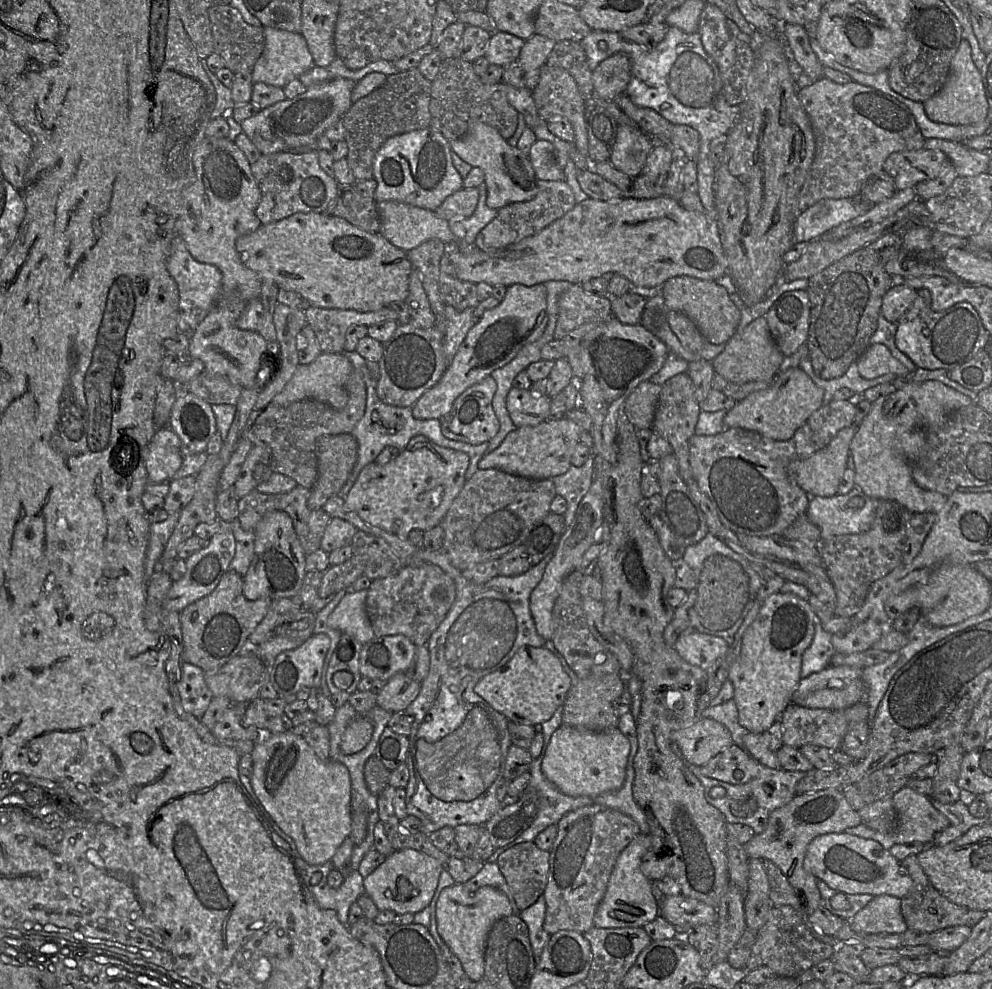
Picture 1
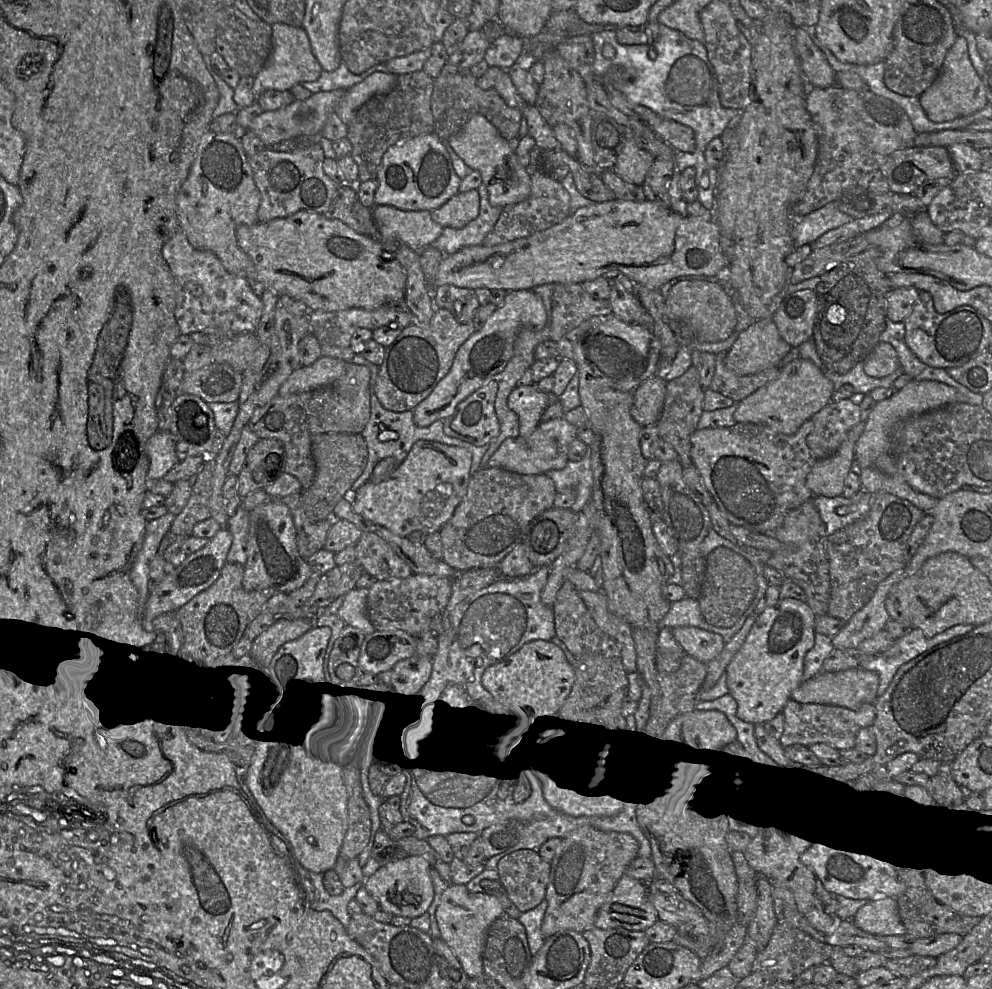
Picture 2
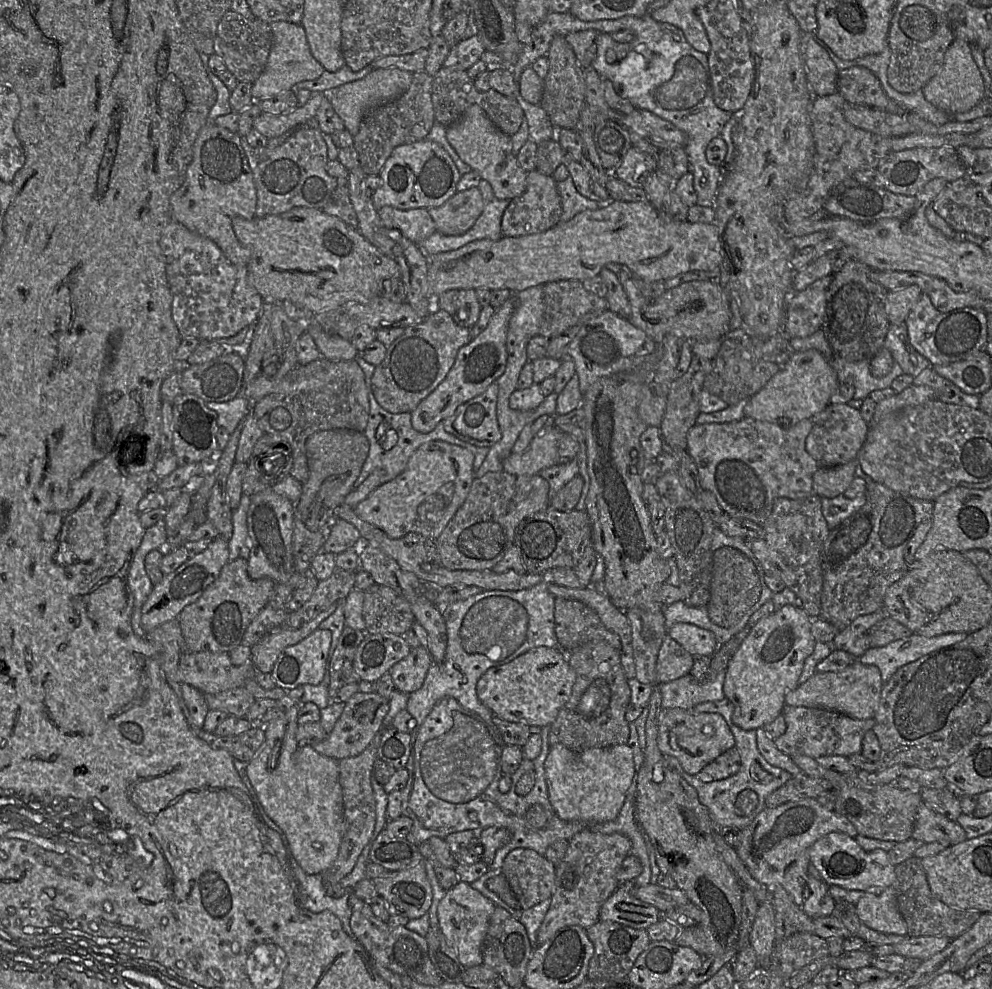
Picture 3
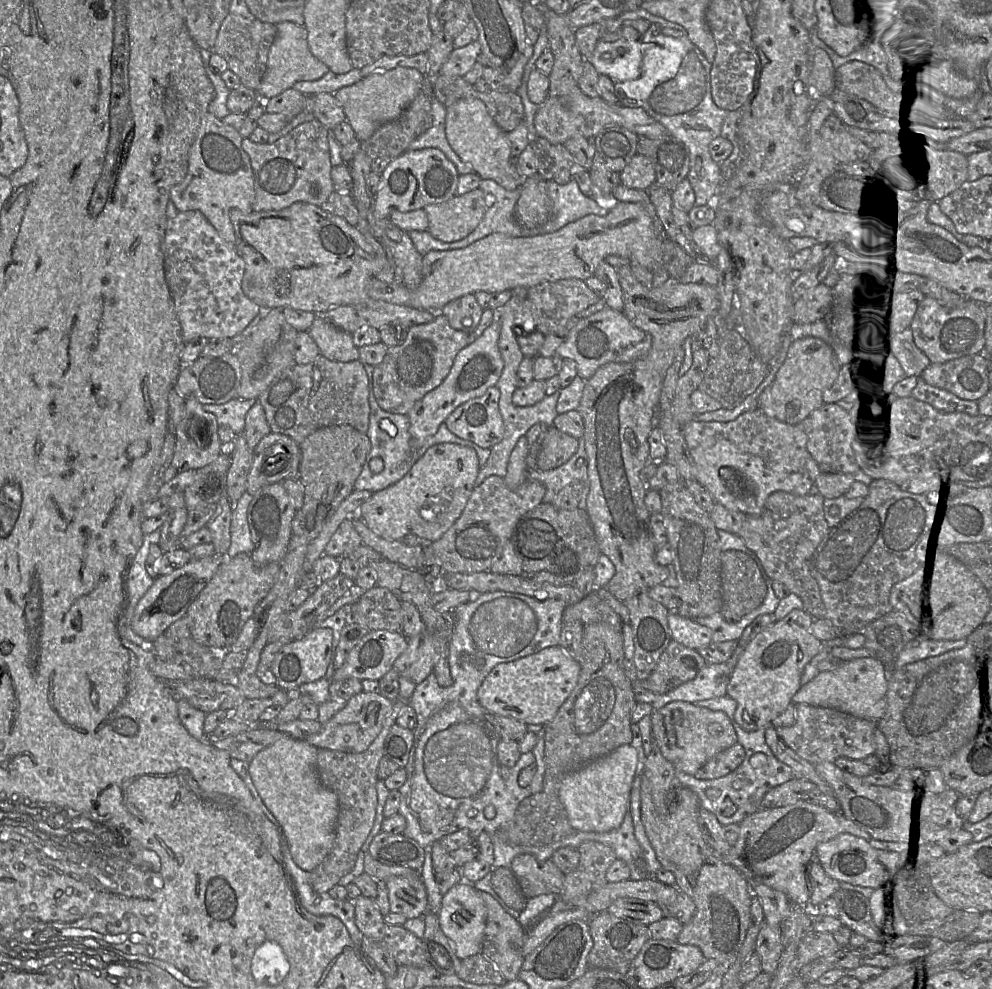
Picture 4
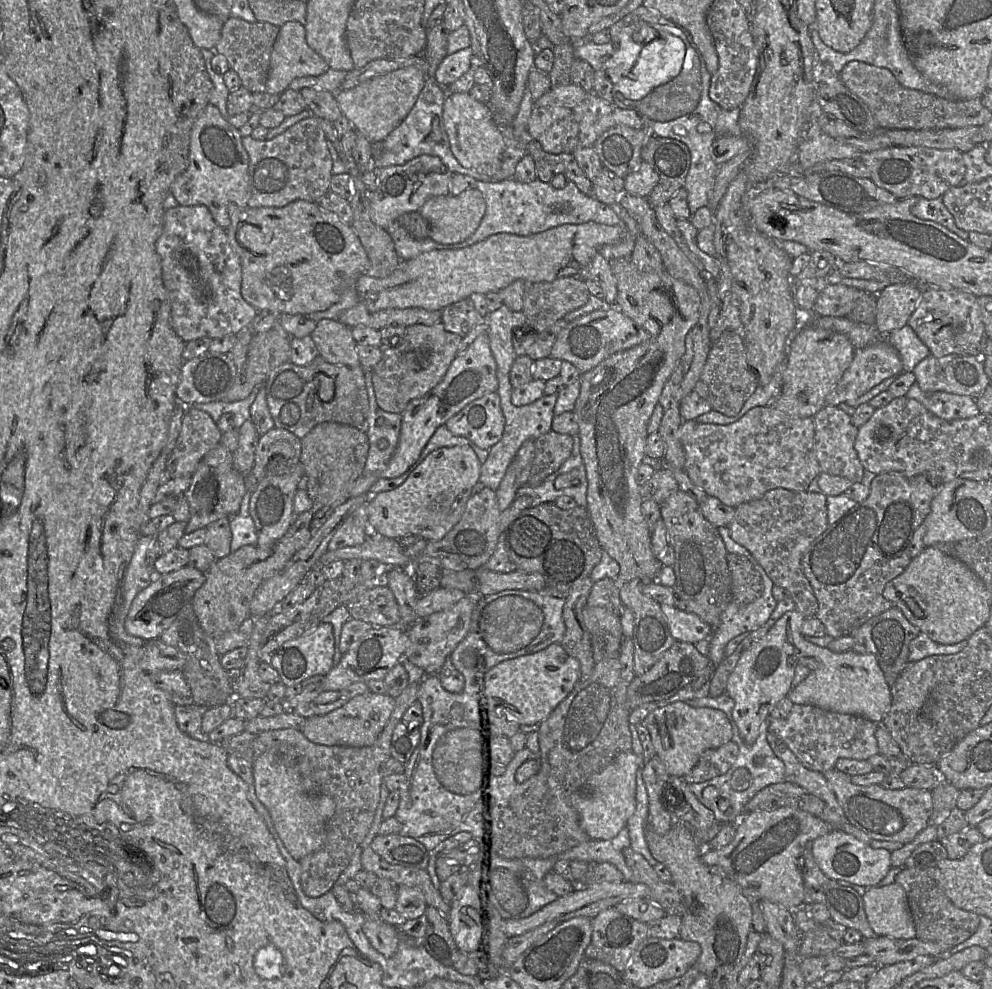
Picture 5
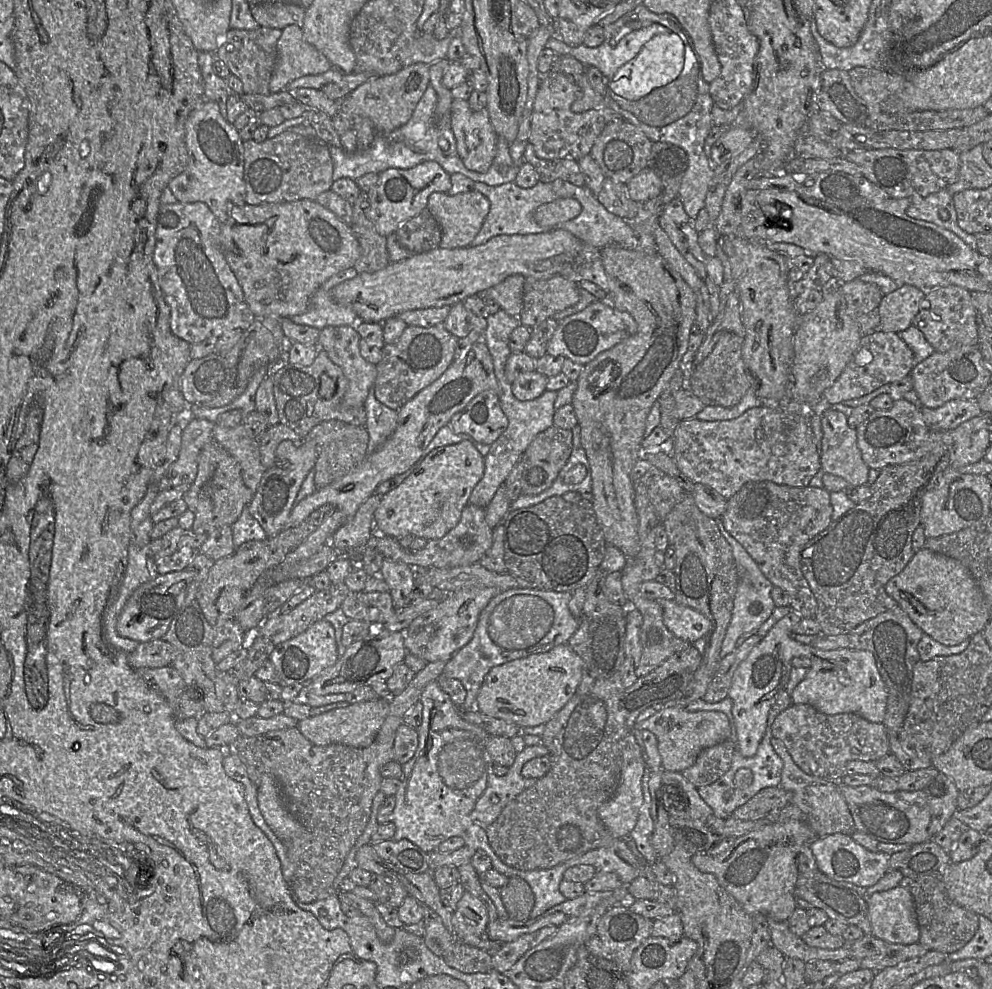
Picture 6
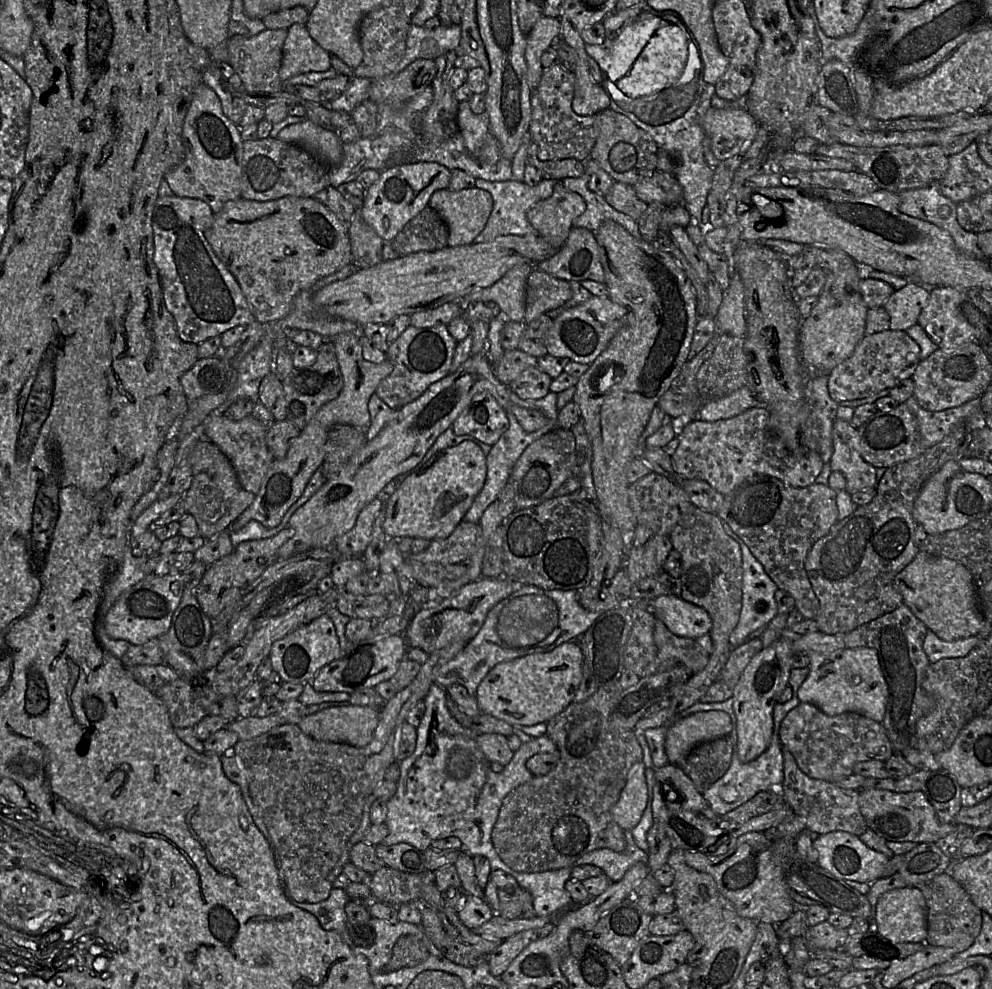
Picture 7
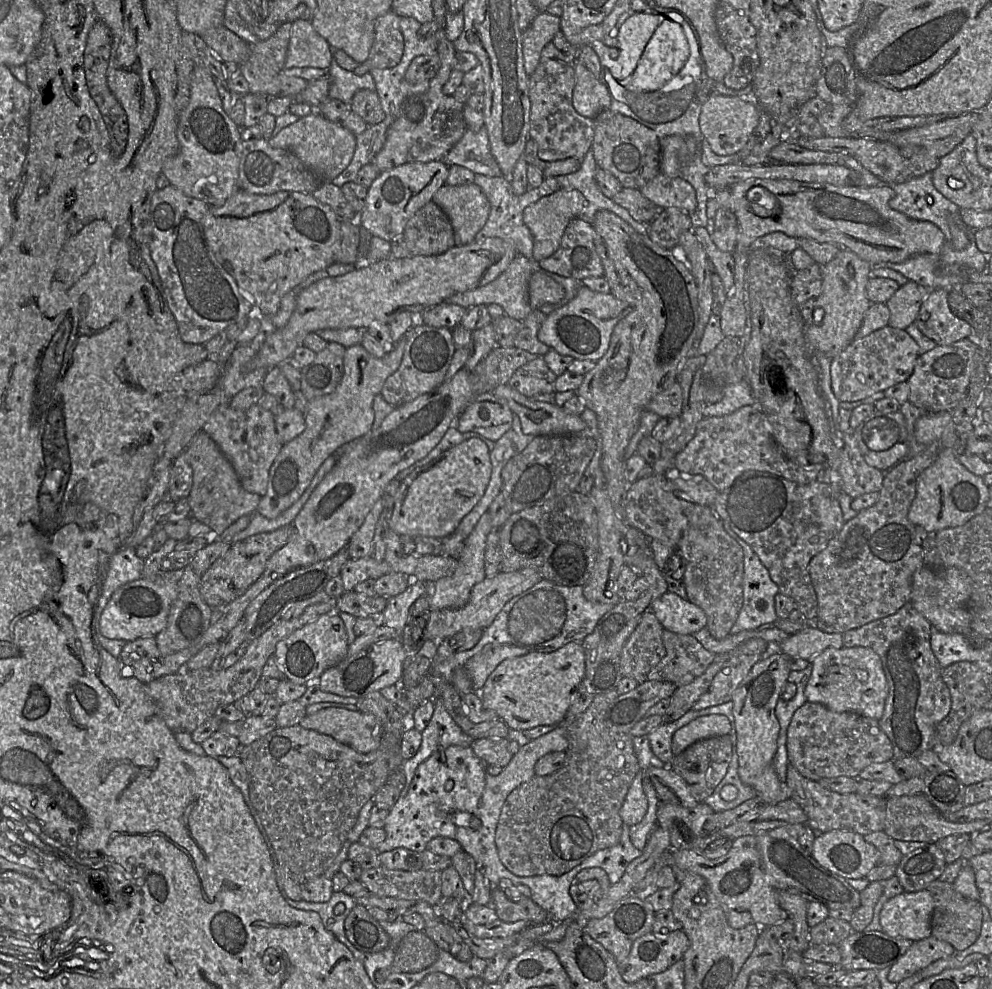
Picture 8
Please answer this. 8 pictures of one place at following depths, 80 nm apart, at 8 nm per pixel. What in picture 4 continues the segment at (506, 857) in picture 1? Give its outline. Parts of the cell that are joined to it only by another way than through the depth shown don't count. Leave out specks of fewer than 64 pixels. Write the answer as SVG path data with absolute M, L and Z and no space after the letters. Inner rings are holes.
M520 854L513 859L510 869L527 899L543 894L559 896L563 890L565 874L551 859L538 861L530 854Z

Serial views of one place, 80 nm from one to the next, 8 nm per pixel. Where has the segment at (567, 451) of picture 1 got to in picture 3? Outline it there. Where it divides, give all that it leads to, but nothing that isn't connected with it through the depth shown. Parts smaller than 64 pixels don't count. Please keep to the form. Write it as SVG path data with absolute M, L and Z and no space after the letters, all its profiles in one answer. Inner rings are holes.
M555 426L535 435L521 453L512 452L503 461L503 471L512 475L536 475L558 463L558 442L564 433Z

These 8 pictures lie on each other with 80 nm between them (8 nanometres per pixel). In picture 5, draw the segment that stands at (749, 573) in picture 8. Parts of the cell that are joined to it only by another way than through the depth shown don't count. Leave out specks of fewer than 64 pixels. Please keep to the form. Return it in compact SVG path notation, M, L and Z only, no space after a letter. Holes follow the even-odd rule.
M717 527L718 533L720 534L725 548L728 553L735 553L739 555L745 556L753 565L755 570L759 573L762 583L763 583L763 593L762 595L757 598L754 602L748 605L739 605L738 603L731 601L727 608L722 612L720 616L720 622L718 626L712 631L709 639L710 650L708 653L708 659L711 661L711 664L714 668L716 668L719 663L722 661L724 656L724 650L727 643L734 637L742 634L742 633L749 633L753 630L756 630L762 627L769 617L771 616L772 612L774 611L777 601L772 596L772 587L774 583L771 579L767 576L764 569L759 565L757 560L753 557L753 555L742 545L736 543L730 535L730 531L728 527Z

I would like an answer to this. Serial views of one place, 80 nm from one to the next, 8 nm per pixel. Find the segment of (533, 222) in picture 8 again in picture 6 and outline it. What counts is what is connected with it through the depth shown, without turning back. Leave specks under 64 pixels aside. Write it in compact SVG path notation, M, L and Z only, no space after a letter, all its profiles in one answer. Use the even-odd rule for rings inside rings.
M559 198L540 205L534 212L534 220L541 226L556 228L557 225L577 217L582 211L580 202L574 198Z

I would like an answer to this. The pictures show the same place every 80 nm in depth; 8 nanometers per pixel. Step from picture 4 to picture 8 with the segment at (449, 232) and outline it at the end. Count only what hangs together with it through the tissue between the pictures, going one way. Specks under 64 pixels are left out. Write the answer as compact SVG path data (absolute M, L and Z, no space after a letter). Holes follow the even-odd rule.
M472 183L449 186L445 184L433 196L432 202L449 217L456 246L475 241L490 214L490 203L481 188Z

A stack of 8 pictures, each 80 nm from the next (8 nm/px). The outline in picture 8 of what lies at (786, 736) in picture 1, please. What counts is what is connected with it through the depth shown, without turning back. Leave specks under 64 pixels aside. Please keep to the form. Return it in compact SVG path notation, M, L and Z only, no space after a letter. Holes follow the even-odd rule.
M806 701L792 716L787 729L788 763L802 776L813 781L822 778L847 776L859 778L860 772L872 763L893 761L893 748L889 738L881 730L878 720L851 712L834 712L820 703Z

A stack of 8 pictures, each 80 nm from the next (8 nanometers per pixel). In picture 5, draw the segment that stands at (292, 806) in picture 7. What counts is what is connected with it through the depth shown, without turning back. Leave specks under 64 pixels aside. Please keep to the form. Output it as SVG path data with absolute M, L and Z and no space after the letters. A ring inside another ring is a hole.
M410 683L395 698L394 710L376 741L366 747L345 745L326 746L308 740L299 729L268 730L239 734L224 738L219 744L228 755L235 755L253 764L256 759L272 749L278 749L289 758L295 758L305 789L310 794L322 794L335 802L335 811L325 828L325 841L320 849L302 858L301 887L304 893L317 898L331 891L335 882L348 867L358 846L366 837L374 820L380 798L383 778L381 765L391 757L391 739L406 710L417 701L420 683Z

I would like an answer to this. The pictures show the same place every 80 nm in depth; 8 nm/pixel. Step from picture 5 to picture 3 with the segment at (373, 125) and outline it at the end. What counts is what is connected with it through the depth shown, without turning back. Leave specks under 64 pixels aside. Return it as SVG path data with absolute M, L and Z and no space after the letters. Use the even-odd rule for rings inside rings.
M398 68L374 69L360 80L337 87L329 93L329 99L345 129L355 136L366 113L400 97L409 88L412 75L411 72Z

